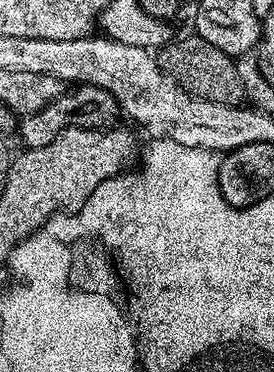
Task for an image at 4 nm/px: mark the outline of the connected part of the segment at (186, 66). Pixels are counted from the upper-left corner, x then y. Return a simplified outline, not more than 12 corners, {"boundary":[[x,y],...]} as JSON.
{"boundary":[[194,33],[158,52],[191,95],[221,105],[247,99],[240,64]]}

